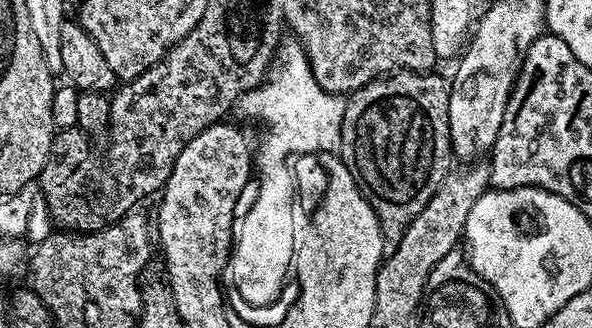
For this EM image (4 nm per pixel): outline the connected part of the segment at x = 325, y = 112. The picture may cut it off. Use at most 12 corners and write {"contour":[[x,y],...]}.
{"contour":[[286,44],[243,116],[265,124],[261,186],[227,266],[271,304],[295,261],[291,158],[337,153],[346,98]]}

